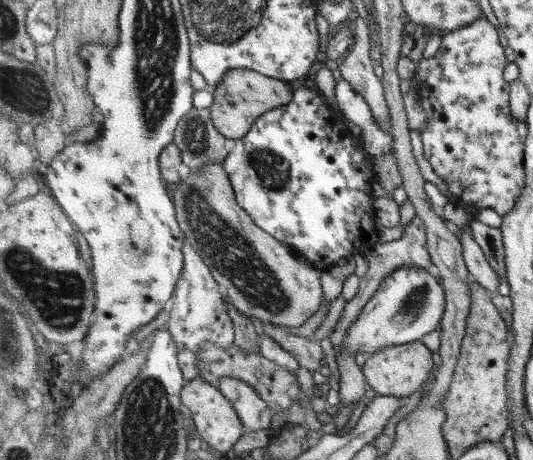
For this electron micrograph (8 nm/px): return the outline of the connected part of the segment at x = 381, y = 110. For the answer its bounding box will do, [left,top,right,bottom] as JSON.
[339,16,392,134]

